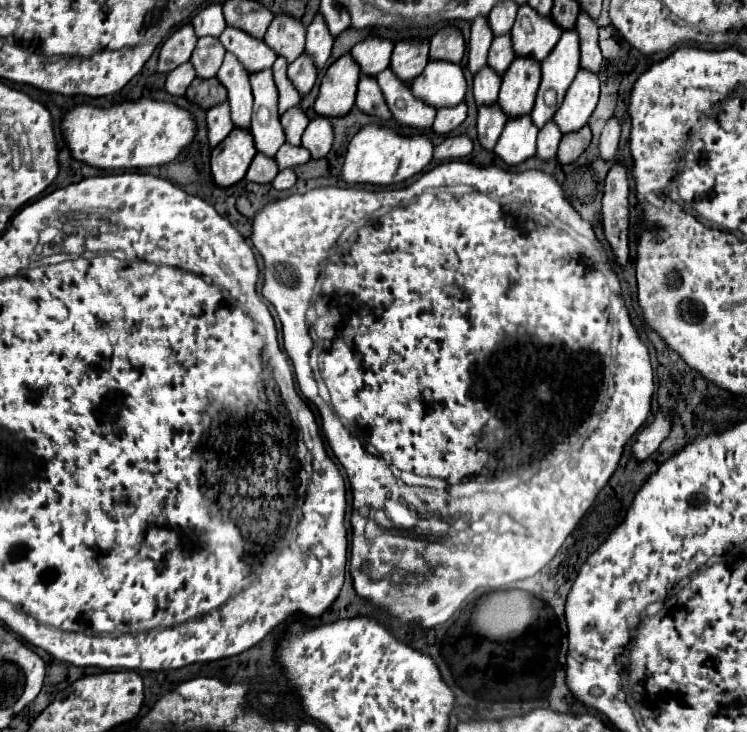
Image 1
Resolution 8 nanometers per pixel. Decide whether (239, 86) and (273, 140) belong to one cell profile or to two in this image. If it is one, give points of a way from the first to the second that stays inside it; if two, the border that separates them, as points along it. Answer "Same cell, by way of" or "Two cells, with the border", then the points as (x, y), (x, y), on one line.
Two cells, with the border (248, 130), (251, 125), (252, 109), (254, 104), (251, 83), (249, 80), (250, 75)

